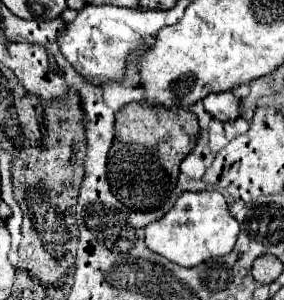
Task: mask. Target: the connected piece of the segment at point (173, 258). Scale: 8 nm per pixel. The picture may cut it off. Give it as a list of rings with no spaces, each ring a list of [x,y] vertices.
[[[216,190],[182,192],[166,216],[146,226],[146,246],[170,262],[186,268],[192,268],[214,256],[226,256],[234,248],[236,236],[238,222],[230,214],[224,196]]]

